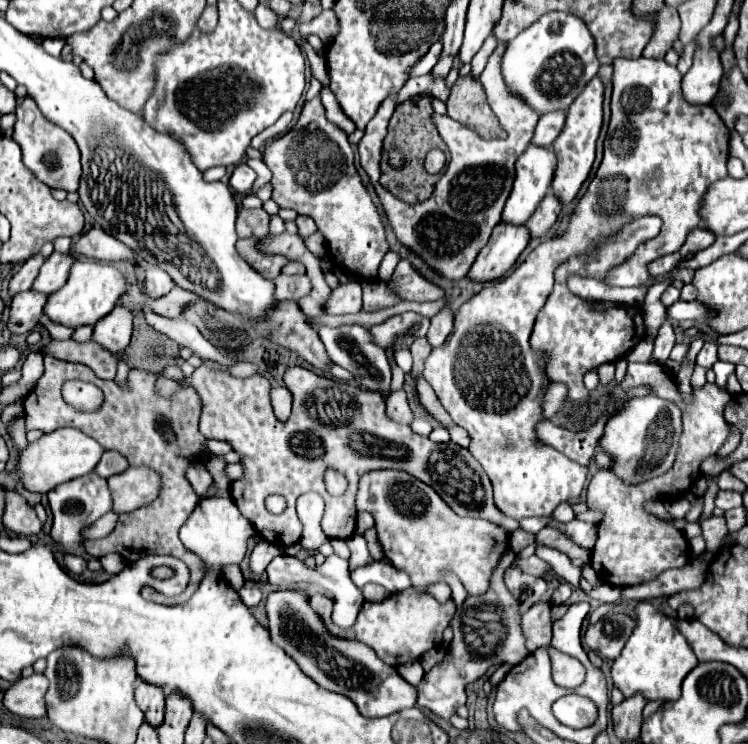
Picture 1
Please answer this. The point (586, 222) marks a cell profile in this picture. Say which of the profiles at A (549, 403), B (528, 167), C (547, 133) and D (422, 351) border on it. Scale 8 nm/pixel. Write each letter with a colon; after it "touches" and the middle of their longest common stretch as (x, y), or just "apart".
A: touches (541, 402)
B: apart
C: apart
D: touches (423, 361)

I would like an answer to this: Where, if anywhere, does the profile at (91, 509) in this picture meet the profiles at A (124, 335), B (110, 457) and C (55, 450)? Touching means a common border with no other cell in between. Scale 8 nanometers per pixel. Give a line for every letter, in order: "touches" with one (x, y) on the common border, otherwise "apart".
A: apart
B: touches (99, 475)
C: touches (68, 481)

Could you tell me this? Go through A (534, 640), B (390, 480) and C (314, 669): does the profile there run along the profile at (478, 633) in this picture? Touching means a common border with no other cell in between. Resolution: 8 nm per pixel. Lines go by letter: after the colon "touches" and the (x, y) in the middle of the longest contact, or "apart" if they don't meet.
A: touches (523, 636)
B: touches (492, 576)
C: touches (416, 695)

